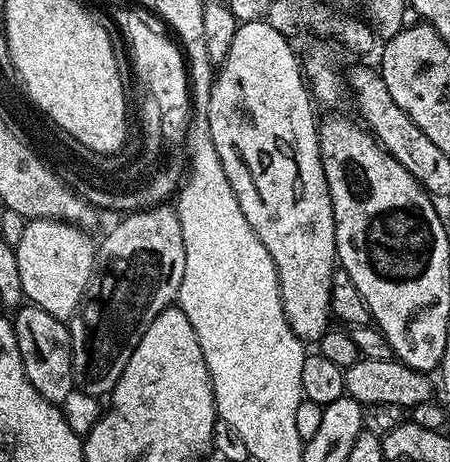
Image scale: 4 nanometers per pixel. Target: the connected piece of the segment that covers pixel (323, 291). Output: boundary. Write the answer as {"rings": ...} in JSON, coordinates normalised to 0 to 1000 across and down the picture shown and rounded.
{"rings":[[[584,43],[578,48],[540,48],[531,54],[524,78],[516,78],[516,104],[507,104],[507,121],[493,132],[493,141],[482,145],[476,180],[462,216],[462,277],[471,294],[471,312],[480,312],[480,329],[489,329],[489,355],[498,355],[498,372],[507,381],[507,398],[516,398],[516,416],[524,416],[524,433],[533,433],[533,459],[542,459],[542,476],[578,511],[578,528],[596,537],[596,554],[613,571],[618,591],[618,613],[622,615],[622,641],[627,643],[627,665],[631,684],[658,719],[658,727],[671,734],[673,742],[704,742],[707,732],[729,710],[724,695],[736,695],[733,675],[733,626],[738,623],[738,597],[747,582],[747,561],[751,539],[747,537],[747,494],[742,491],[742,461],[738,459],[738,424],[729,416],[729,390],[720,381],[716,361],[716,340],[711,338],[711,312],[707,310],[707,264],[698,255],[700,223],[682,188],[678,167],[671,156],[671,136],[664,119],[653,117],[644,102],[647,84],[613,69],[611,61]]]}

